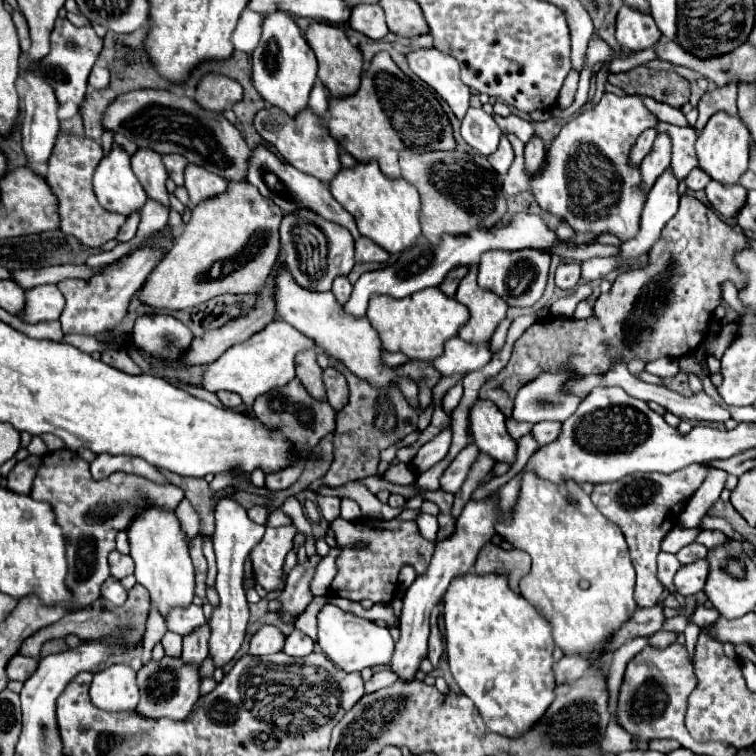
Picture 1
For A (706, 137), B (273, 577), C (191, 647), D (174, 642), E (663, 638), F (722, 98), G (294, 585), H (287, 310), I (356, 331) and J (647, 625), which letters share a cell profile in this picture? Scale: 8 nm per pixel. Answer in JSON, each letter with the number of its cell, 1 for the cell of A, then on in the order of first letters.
{"A":1,"B":2,"C":3,"D":4,"E":5,"F":6,"G":7,"H":8,"I":8,"J":9}

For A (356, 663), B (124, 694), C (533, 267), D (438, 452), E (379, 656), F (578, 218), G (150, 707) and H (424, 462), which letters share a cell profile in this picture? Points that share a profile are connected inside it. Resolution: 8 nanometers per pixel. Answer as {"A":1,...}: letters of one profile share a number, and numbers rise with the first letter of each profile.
{"A":1,"B":2,"C":3,"D":4,"E":1,"F":5,"G":6,"H":4}

